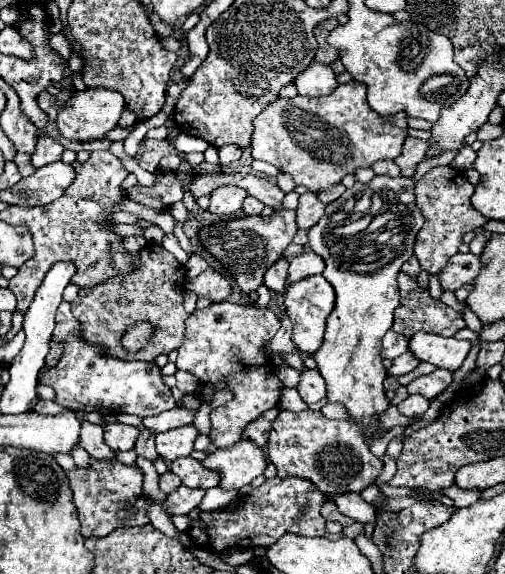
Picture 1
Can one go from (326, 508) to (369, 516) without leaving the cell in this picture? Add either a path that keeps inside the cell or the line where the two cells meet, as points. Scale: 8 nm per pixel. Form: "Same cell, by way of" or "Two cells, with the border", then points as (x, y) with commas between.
Two cells, with the border (334, 498), (334, 502), (337, 504), (338, 510), (343, 515), (346, 515), (347, 517), (354, 519), (354, 522)

